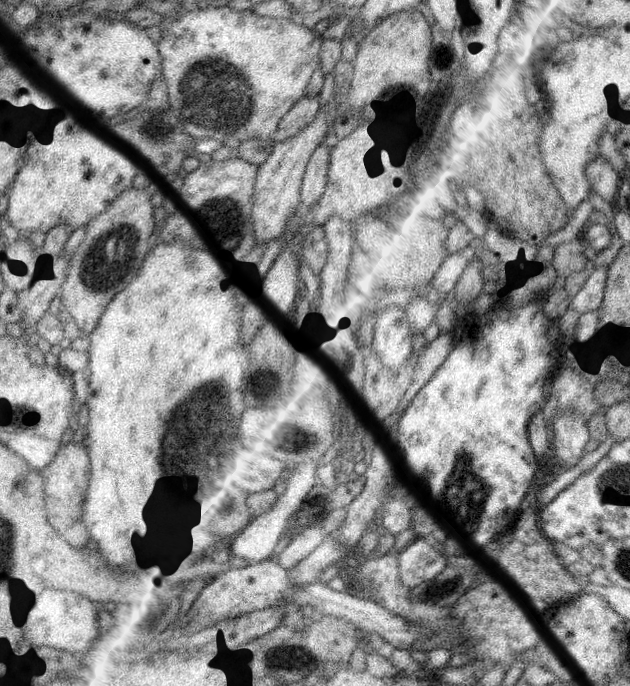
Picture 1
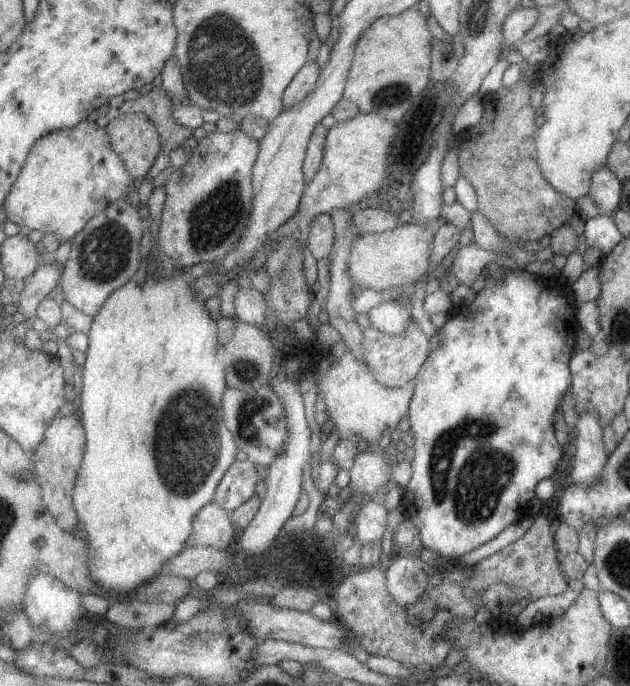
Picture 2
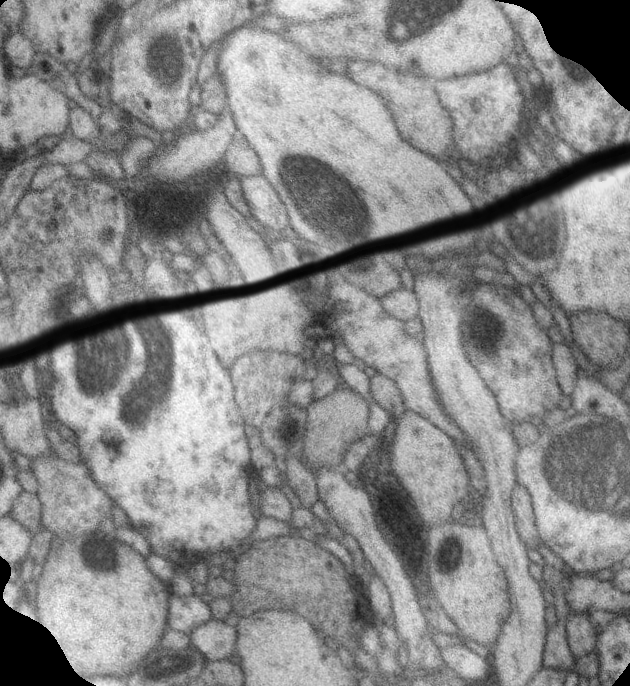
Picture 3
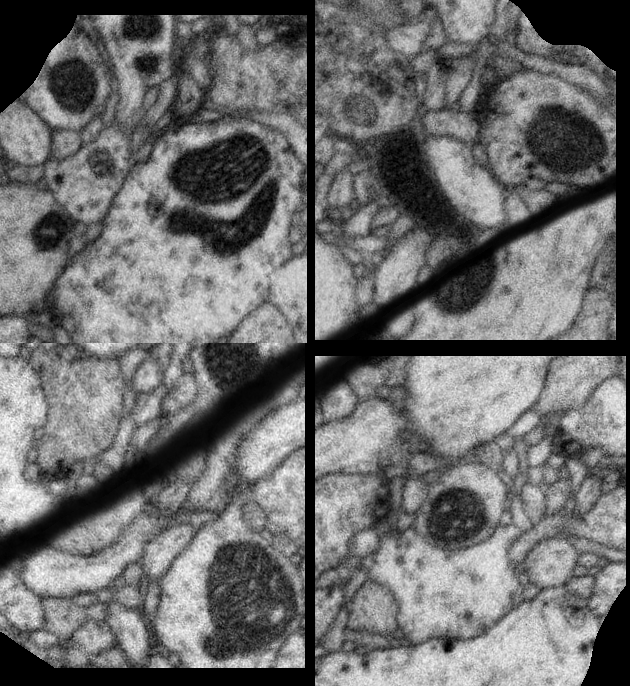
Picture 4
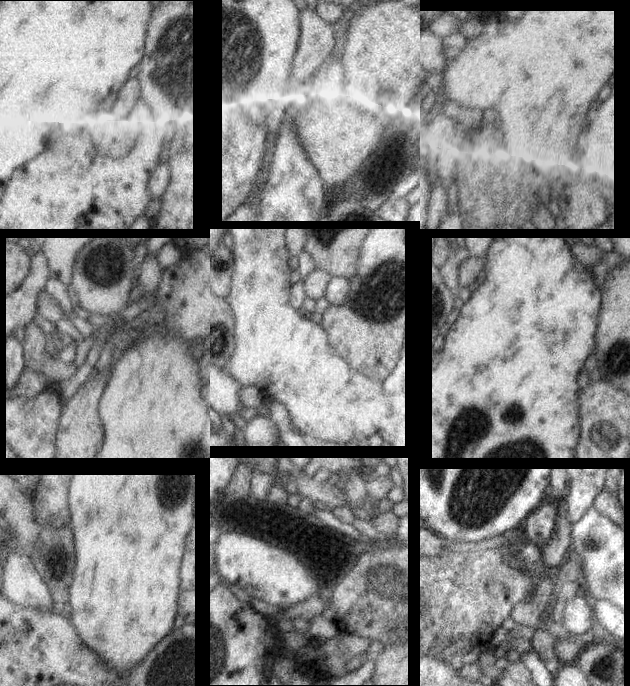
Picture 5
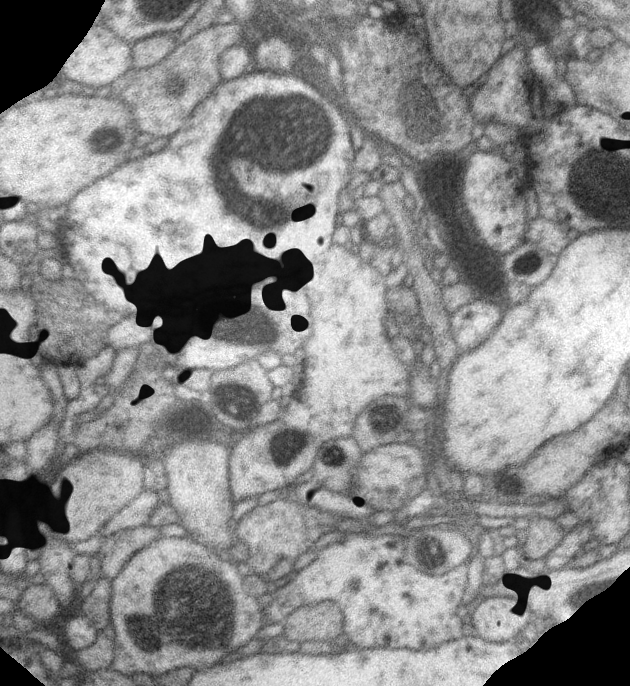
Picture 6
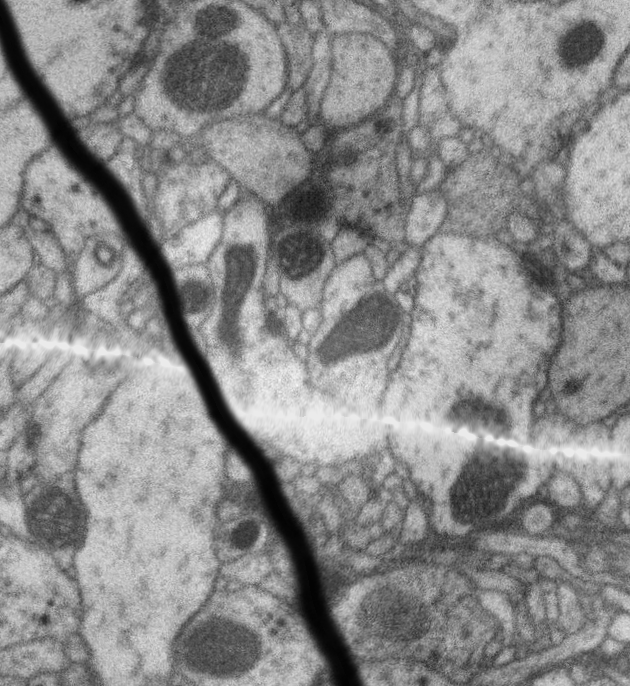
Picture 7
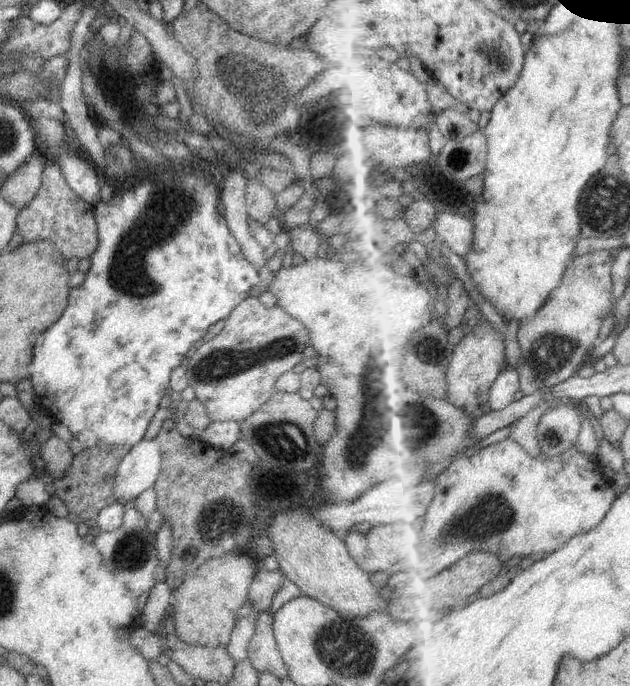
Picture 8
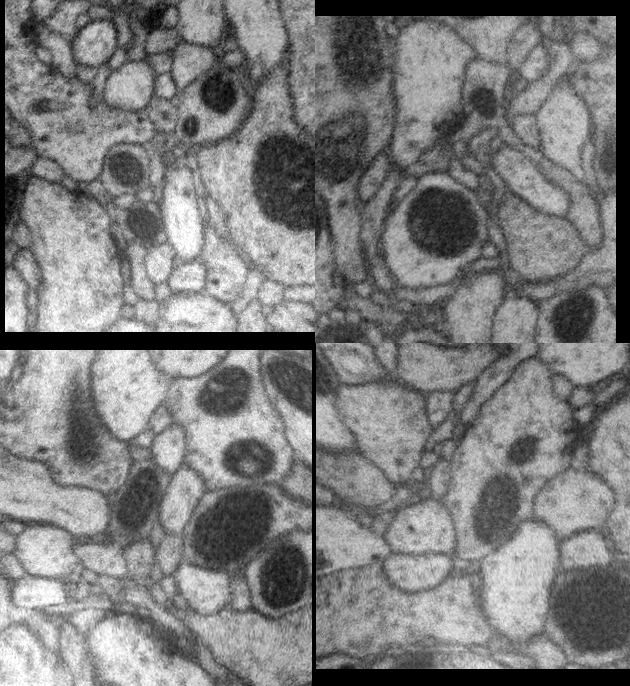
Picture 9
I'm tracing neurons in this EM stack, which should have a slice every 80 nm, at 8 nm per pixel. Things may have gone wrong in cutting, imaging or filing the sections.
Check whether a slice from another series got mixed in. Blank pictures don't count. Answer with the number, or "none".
9

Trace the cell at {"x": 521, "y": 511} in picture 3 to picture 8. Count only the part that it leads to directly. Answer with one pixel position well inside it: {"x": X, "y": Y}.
{"x": 265, "y": 655}

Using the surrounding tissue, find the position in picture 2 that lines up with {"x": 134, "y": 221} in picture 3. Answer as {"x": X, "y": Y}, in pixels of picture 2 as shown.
{"x": 343, "y": 568}

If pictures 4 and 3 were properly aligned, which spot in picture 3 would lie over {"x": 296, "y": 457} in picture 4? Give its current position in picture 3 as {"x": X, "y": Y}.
{"x": 482, "y": 362}

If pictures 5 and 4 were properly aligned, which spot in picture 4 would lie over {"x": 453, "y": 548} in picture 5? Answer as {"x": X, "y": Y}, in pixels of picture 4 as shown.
{"x": 281, "y": 132}

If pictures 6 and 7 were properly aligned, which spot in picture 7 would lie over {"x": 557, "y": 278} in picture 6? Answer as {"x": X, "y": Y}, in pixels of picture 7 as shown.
{"x": 207, "y": 543}

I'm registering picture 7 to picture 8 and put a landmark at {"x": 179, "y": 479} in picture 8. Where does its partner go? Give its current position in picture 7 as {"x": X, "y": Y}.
{"x": 383, "y": 197}

